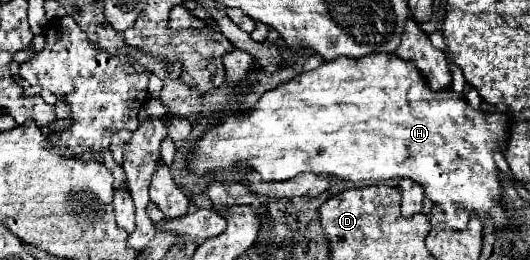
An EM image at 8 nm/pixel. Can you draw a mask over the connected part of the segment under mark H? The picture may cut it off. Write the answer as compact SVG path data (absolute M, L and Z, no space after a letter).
M372 54L372 56L364 56L364 58L348 58L348 56L338 56L334 60L324 62L320 68L310 70L306 74L296 76L294 80L288 80L284 84L278 84L274 90L268 90L248 112L244 114L228 114L228 118L218 124L212 126L210 130L206 130L196 146L192 148L192 154L188 156L188 168L196 174L196 176L210 176L218 170L238 170L240 166L252 168L258 174L262 174L264 182L282 182L282 180L290 180L302 172L312 172L312 174L330 174L336 178L342 178L346 182L352 182L352 186L366 186L366 184L380 184L384 180L390 178L410 178L414 182L418 182L424 188L426 198L430 198L436 206L440 206L444 210L446 216L446 224L452 226L454 230L464 230L470 216L478 214L478 216L490 216L492 222L502 228L508 220L506 210L500 206L500 194L502 194L502 186L498 182L498 170L494 164L494 150L500 148L504 150L506 144L506 136L508 136L508 128L512 122L508 122L508 114L484 114L480 110L474 110L464 98L460 98L456 92L452 90L444 90L444 92L432 92L428 88L428 84L424 82L424 78L420 76L420 72L416 70L414 62L402 60L396 54Z

